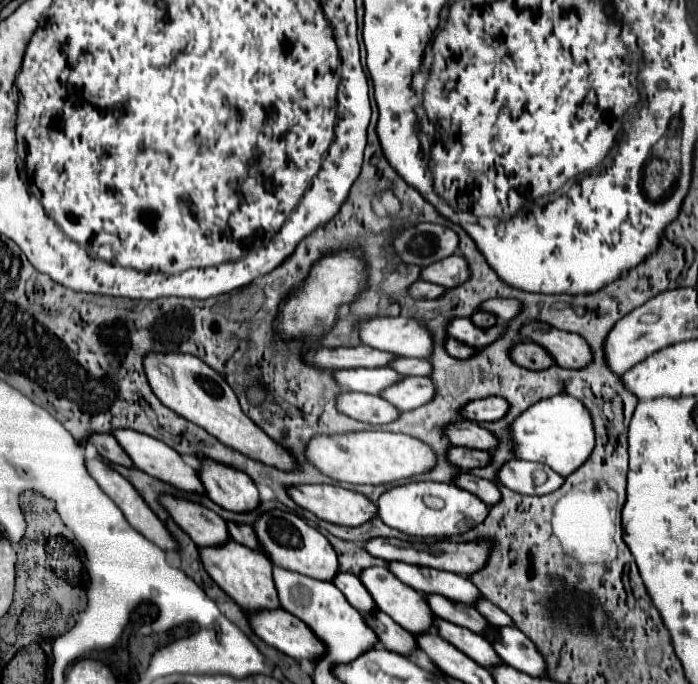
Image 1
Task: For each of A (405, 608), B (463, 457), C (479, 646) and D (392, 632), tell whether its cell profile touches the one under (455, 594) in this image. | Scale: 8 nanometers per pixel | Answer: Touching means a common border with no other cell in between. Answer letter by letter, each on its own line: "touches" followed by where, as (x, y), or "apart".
A: touches (405, 583)
B: apart
C: apart
D: apart

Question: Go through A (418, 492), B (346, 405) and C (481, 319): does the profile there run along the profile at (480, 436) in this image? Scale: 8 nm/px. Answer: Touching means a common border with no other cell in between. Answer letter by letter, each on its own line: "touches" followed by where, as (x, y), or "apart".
A: apart
B: apart
C: apart

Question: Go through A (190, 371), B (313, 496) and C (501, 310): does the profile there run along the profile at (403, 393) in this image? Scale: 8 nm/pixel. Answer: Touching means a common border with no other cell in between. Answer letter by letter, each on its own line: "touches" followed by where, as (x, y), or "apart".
A: apart
B: apart
C: apart

